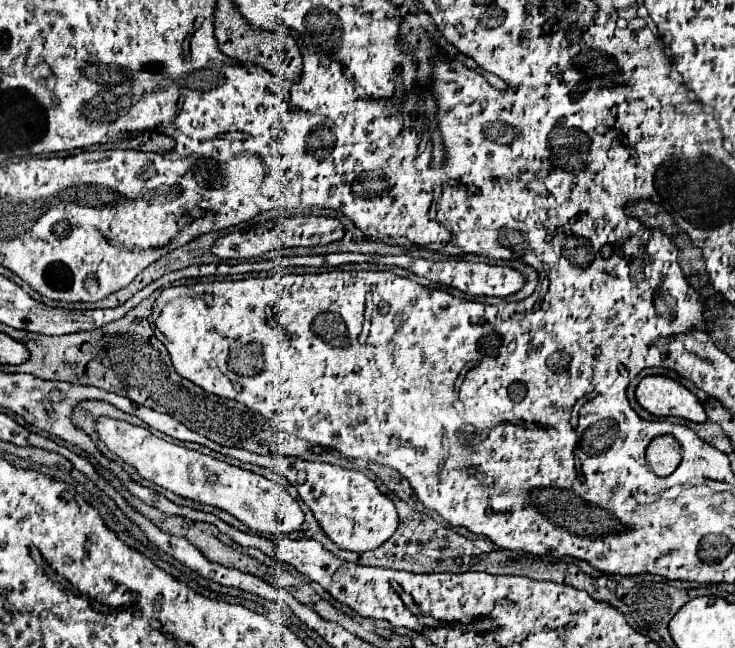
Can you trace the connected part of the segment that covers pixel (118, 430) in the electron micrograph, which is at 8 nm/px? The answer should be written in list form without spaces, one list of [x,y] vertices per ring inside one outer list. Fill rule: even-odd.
[[[97,418],[97,430],[99,430],[101,440],[107,444],[107,448],[113,450],[117,456],[121,456],[125,462],[129,462],[131,466],[135,466],[143,478],[155,482],[161,488],[167,488],[167,490],[179,494],[179,496],[217,506],[221,510],[233,514],[237,520],[241,520],[253,532],[289,534],[303,524],[305,514],[303,514],[299,502],[285,488],[263,478],[261,474],[247,472],[247,470],[231,466],[223,460],[205,456],[197,450],[163,440],[163,438],[151,434],[147,428],[133,426],[133,424],[121,422],[121,420]]]

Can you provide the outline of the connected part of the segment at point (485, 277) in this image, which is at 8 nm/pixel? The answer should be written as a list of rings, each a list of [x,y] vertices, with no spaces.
[[[415,258],[409,262],[409,270],[415,272],[417,276],[425,276],[431,278],[433,282],[441,282],[445,286],[457,288],[465,294],[471,296],[499,296],[499,298],[507,298],[515,292],[519,292],[527,278],[525,274],[513,270],[511,266],[493,266],[487,262],[467,262],[467,260],[443,260],[443,262],[431,262],[431,260],[423,260],[423,258]]]

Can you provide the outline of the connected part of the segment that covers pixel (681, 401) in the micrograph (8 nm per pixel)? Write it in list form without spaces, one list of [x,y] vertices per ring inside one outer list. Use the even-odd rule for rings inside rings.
[[[647,376],[637,386],[639,404],[655,416],[679,416],[691,422],[705,422],[707,414],[699,398],[683,384],[667,376]]]

